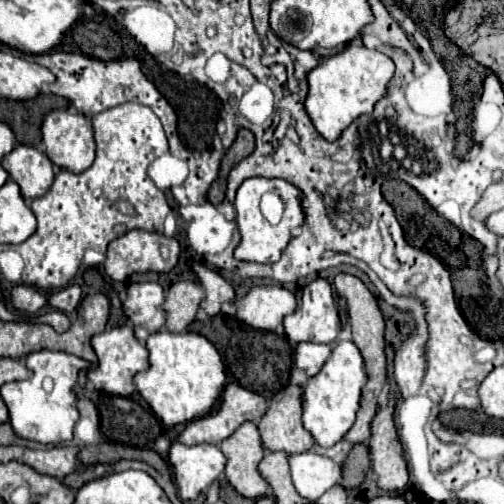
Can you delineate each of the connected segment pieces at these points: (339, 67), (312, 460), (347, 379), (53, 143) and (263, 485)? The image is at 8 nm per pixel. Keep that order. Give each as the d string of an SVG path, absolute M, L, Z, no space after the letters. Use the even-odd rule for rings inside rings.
M349 44L335 56L323 58L321 64L309 72L309 94L305 110L315 130L329 142L335 142L349 124L361 114L371 114L375 104L387 94L395 64L379 50L369 50L361 44Z
M301 452L289 458L291 476L297 492L309 500L317 500L343 478L343 466L317 452Z
M345 340L333 346L333 352L321 372L303 384L303 426L313 434L315 442L329 448L345 438L355 424L355 416L361 408L361 390L367 384L365 362L359 348Z
M53 110L45 116L41 134L43 134L43 144L45 144L45 154L59 168L79 174L93 164L93 160L95 160L93 128L91 128L91 120L85 118L83 114L71 114L67 110Z
M253 422L241 424L227 440L221 442L219 448L227 458L227 480L241 496L261 498L271 492L271 488L267 488L267 480L263 480L263 474L257 470L259 460L265 456L265 448Z

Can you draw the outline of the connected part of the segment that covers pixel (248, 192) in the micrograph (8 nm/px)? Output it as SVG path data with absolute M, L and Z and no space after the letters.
M247 178L235 196L235 210L237 210L237 226L241 232L241 244L235 250L237 260L259 262L259 264L273 264L281 258L283 250L291 242L291 230L303 226L305 212L301 206L303 194L295 184L281 180L281 178Z

